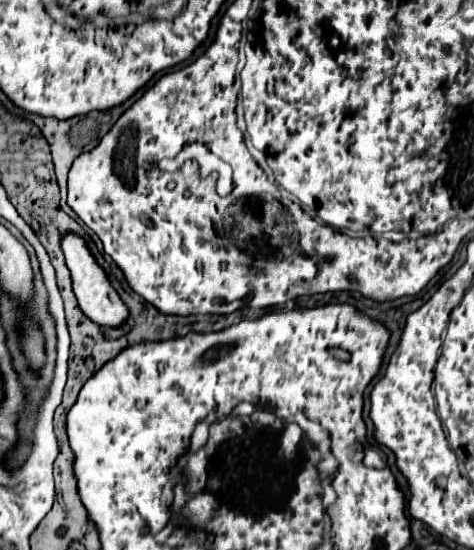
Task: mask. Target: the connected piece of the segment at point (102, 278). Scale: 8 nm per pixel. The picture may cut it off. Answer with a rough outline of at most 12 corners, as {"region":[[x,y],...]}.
{"region":[[75,232],[61,238],[79,308],[95,324],[129,312]]}

